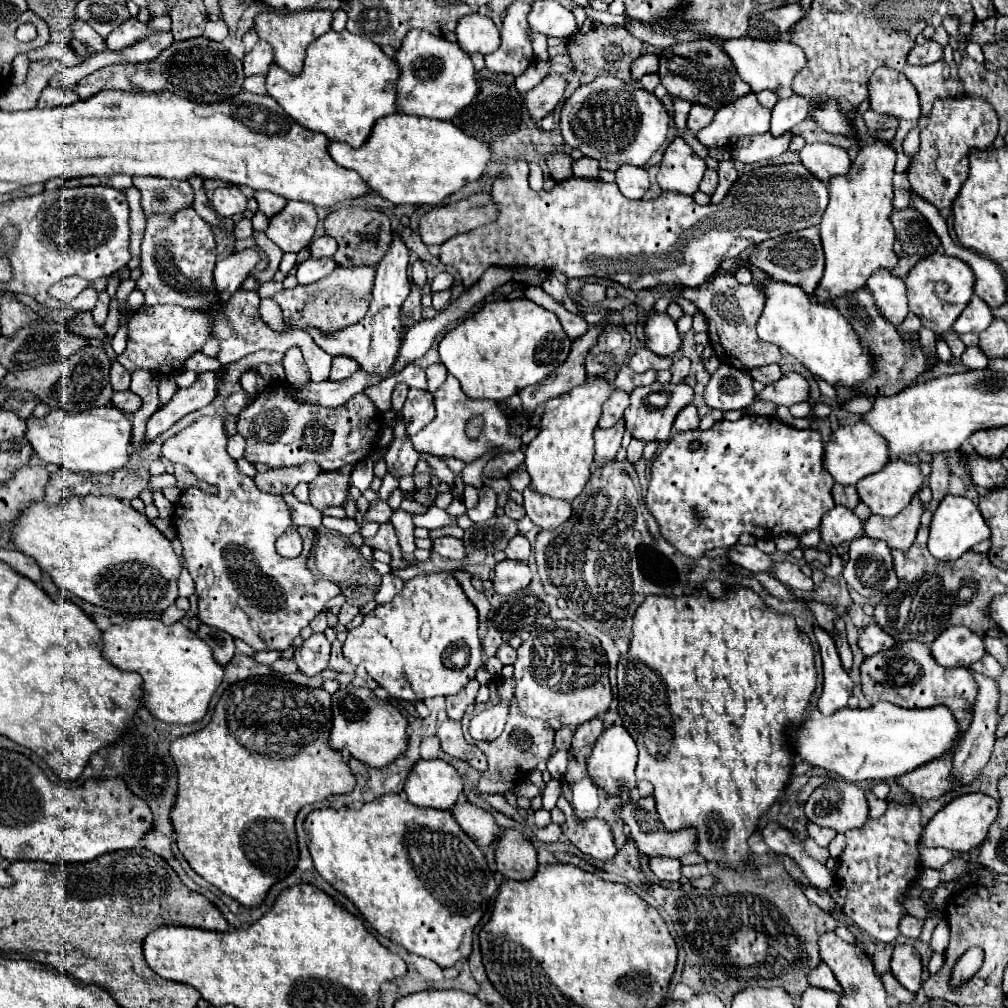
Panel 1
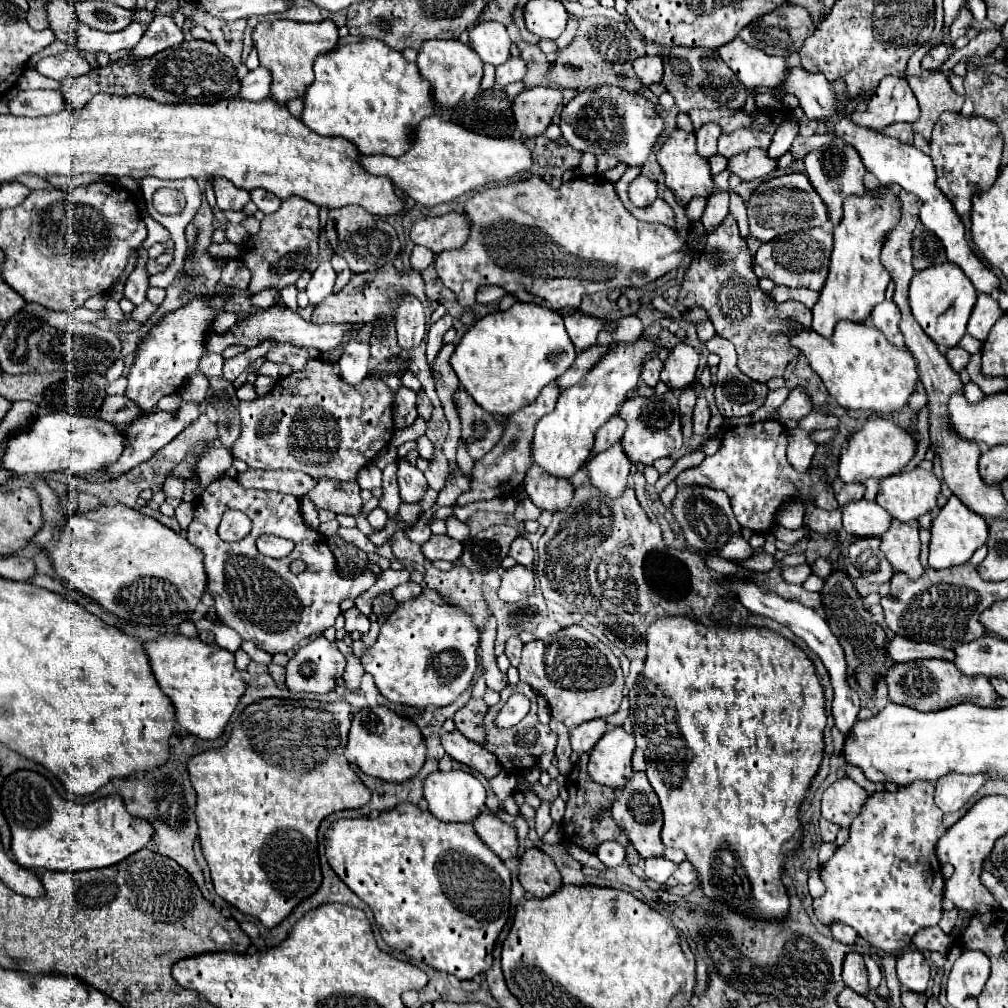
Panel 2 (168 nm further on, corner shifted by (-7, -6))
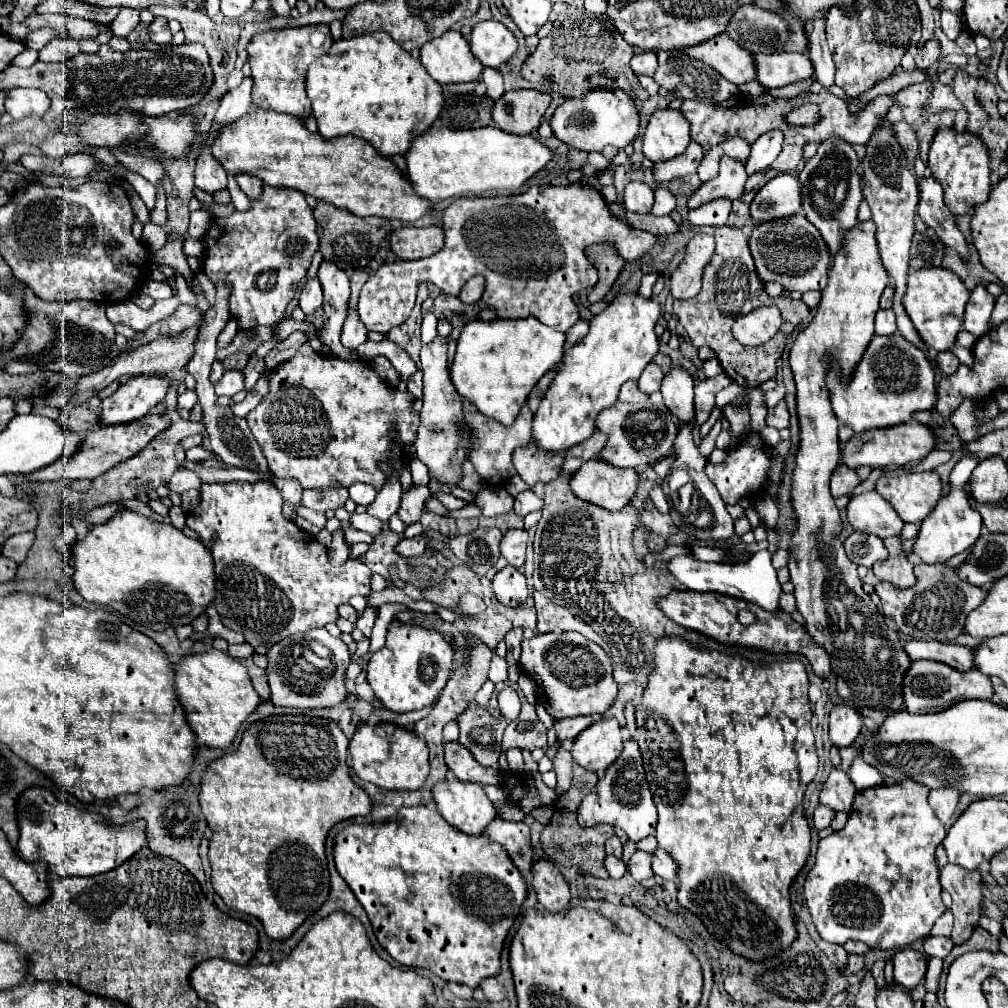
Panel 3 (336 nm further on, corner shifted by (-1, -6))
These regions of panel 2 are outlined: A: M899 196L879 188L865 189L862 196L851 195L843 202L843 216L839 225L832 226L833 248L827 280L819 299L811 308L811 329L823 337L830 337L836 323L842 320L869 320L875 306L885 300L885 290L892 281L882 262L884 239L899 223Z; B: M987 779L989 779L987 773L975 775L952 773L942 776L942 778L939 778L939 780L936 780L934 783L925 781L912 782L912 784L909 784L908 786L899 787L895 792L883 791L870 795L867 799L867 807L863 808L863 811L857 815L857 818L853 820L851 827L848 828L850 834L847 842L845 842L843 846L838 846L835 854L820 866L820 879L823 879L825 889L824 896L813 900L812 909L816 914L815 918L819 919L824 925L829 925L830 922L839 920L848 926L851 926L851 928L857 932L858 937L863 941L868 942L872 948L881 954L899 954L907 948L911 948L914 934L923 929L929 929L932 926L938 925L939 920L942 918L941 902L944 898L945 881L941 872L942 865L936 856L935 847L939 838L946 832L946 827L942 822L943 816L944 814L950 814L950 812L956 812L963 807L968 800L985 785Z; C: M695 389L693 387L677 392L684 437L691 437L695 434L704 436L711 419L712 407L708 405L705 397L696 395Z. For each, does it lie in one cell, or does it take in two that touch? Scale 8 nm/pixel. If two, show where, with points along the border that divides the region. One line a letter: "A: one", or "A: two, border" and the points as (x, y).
A: one
B: two, border (934, 783), (933, 800), (944, 813)
C: two, border (697, 396), (691, 416), (692, 434)

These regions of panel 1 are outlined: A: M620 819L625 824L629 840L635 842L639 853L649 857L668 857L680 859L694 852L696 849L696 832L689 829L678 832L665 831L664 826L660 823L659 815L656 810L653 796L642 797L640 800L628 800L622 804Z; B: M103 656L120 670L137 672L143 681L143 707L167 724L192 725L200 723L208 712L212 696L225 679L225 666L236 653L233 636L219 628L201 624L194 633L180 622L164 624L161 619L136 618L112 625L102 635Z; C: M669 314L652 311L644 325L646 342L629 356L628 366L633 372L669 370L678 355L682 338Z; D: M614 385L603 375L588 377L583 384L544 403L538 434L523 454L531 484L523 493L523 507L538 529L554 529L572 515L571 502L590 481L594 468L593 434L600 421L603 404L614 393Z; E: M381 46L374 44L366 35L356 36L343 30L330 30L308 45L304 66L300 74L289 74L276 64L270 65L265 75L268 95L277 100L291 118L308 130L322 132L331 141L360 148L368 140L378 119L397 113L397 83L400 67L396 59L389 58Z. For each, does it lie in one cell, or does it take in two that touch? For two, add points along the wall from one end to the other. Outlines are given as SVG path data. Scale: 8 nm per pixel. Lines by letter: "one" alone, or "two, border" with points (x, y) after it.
A: one
B: two, border (194, 633), (207, 644), (215, 659), (224, 667)
C: two, border (644, 345), (658, 355), (670, 355), (673, 357)
D: two, border (530, 485), (540, 493), (546, 493), (570, 502)
E: one

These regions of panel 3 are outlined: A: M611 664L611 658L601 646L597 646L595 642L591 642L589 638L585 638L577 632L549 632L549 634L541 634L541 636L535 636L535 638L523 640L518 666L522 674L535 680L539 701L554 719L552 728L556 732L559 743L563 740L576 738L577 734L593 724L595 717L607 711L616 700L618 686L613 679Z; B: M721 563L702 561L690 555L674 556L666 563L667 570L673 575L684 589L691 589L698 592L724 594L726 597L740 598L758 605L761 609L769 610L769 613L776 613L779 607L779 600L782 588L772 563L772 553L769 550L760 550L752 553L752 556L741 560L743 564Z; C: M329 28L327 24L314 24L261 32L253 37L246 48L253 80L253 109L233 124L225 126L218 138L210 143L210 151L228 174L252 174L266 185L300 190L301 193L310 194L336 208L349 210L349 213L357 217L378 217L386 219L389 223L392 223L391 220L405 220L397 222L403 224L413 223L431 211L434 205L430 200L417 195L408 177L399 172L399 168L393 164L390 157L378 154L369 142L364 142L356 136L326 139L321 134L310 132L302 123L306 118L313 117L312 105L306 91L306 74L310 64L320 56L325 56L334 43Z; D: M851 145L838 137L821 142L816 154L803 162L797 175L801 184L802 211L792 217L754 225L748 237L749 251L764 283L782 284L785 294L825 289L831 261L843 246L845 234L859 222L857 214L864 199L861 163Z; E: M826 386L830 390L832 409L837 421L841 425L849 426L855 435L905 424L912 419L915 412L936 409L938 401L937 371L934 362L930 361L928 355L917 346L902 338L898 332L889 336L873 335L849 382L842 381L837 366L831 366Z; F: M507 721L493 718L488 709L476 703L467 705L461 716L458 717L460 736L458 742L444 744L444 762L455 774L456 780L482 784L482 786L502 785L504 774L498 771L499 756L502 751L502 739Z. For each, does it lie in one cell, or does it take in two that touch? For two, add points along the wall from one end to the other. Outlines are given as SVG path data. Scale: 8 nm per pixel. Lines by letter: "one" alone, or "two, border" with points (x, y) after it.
A: two, border (595, 716), (593, 714), (585, 714), (560, 717), (554, 720)
B: one
C: two, border (253, 108), (290, 113), (302, 121)
D: two, border (802, 212), (804, 217), (820, 234), (832, 258)
E: one
F: two, border (458, 740), (478, 762), (497, 769)

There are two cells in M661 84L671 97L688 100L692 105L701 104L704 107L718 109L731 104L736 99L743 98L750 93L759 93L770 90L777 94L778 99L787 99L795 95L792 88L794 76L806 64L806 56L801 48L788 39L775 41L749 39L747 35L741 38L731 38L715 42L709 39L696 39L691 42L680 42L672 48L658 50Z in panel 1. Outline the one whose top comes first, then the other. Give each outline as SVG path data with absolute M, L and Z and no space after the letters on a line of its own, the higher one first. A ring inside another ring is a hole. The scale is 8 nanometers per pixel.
M747 35L741 38L731 38L718 42L721 51L732 59L737 75L751 86L752 93L770 90L777 94L778 99L787 99L795 95L792 88L794 76L806 64L806 56L801 48L788 39L775 41L749 39Z
M709 39L685 41L672 48L658 50L658 53L658 76L665 91L671 97L676 96L682 100L688 100L692 105L701 104L718 111L724 105L752 93L751 86L737 75L732 59L721 51L718 42Z

